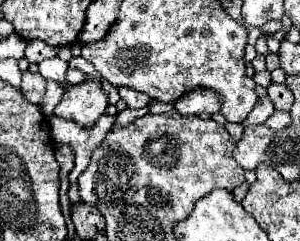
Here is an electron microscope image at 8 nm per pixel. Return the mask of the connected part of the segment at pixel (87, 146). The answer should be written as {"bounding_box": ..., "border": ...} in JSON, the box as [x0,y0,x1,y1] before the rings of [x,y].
{"bounding_box":[48,115,112,183],"border":[[[50,115],[48,121],[50,121],[54,141],[68,143],[76,153],[76,163],[70,173],[70,183],[76,183],[78,175],[82,173],[82,169],[88,163],[90,149],[94,149],[94,145],[98,145],[98,141],[102,139],[102,133],[108,133],[112,129],[112,117],[102,115],[96,121],[96,125],[92,125],[92,127],[82,127],[76,121],[66,121],[56,115]]]}

